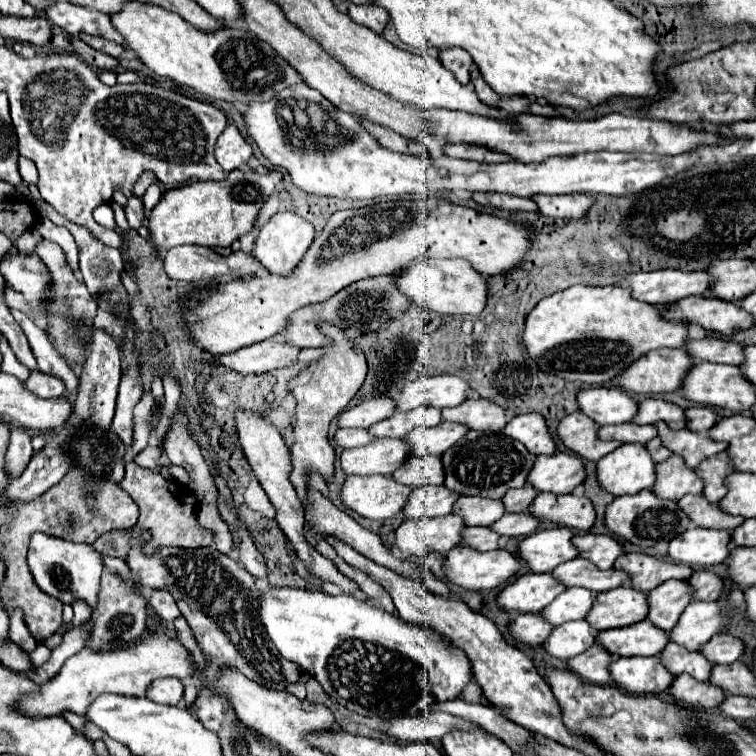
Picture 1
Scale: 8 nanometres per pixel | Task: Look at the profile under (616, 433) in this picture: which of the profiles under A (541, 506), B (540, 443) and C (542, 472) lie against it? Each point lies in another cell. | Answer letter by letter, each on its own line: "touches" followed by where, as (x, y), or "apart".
A: apart
B: apart
C: apart

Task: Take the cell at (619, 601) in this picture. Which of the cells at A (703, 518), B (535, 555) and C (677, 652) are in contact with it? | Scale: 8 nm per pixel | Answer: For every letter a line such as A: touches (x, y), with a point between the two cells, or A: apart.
A: apart
B: apart
C: apart

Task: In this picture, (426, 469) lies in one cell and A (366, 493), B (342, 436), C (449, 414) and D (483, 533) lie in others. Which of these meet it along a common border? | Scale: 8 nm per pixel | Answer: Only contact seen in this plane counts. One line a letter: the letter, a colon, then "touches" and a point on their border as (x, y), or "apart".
A: touches (400, 482)
B: apart
C: apart
D: apart

